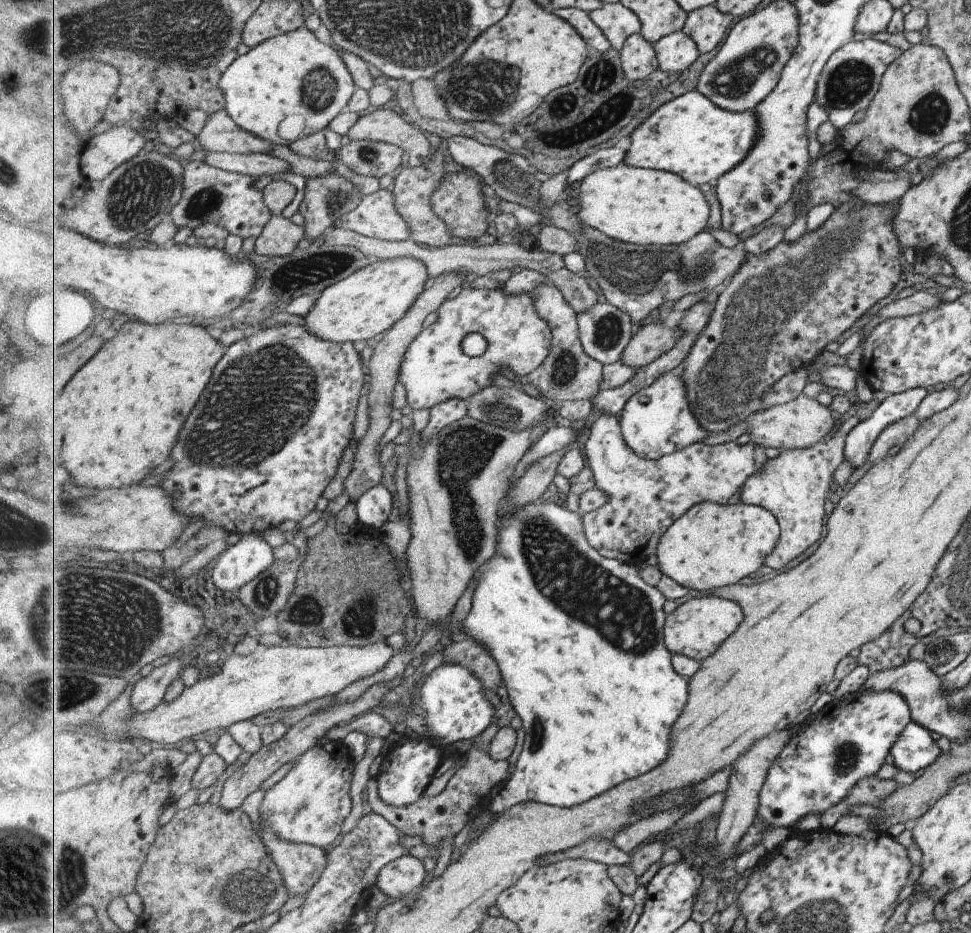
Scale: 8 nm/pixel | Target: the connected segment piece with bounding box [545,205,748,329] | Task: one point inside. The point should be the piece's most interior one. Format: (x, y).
(639, 280)

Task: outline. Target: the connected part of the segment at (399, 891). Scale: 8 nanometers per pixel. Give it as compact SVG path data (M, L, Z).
M403 856L391 862L380 871L376 887L389 900L397 900L419 890L427 878L422 860L411 856Z

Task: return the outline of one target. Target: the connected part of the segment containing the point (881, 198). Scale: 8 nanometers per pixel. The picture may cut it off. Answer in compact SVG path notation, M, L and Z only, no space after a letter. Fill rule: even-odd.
M901 174L898 179L890 182L861 182L851 191L851 196L866 204L881 205L901 198L909 188L909 175Z

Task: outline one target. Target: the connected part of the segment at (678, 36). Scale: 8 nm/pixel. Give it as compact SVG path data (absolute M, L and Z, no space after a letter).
M678 31L663 38L657 45L660 69L665 73L683 73L699 61L698 43L684 31Z

